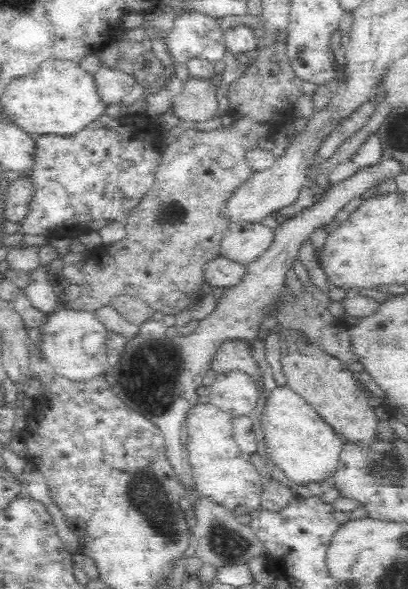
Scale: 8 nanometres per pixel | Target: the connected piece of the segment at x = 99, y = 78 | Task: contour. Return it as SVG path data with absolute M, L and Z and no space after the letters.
M100 67L92 76L97 98L104 108L113 103L121 103L124 110L141 97L145 88L135 83L133 77L127 77L109 67Z

